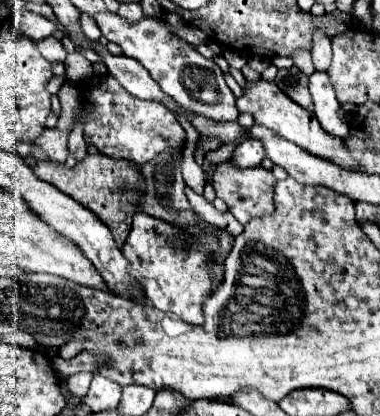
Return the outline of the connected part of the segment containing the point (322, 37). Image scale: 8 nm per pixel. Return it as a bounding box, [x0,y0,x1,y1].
[311,31,332,71]

